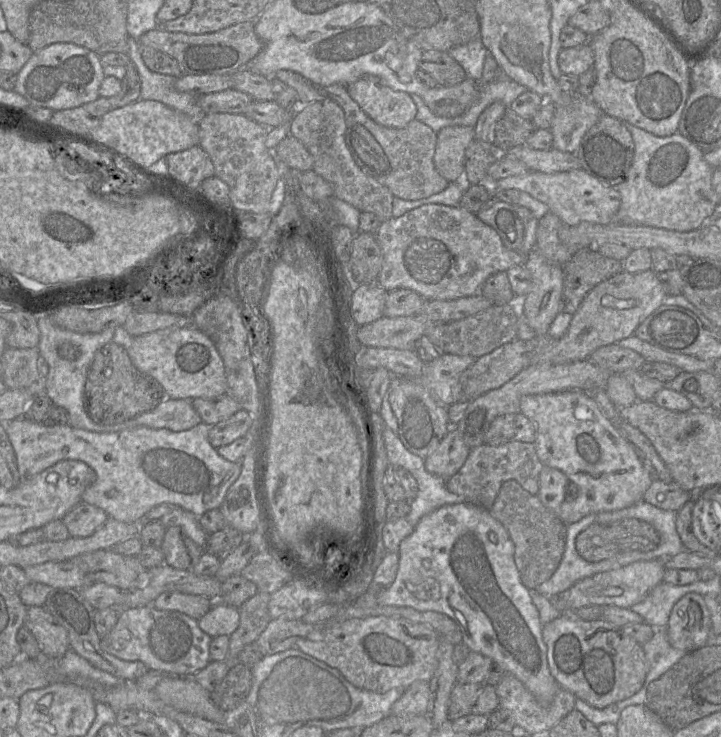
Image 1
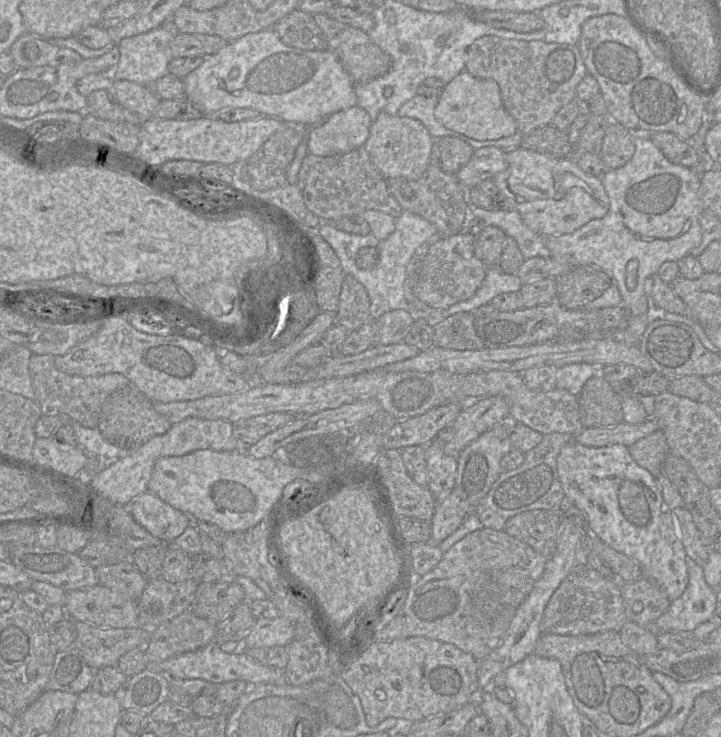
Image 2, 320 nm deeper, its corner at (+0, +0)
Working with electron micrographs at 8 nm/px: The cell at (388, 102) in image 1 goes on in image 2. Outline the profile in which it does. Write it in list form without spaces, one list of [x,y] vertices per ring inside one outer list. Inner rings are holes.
[[[380,112],[371,124],[364,148],[385,179],[416,180],[427,170],[435,145],[436,140],[419,120]]]

